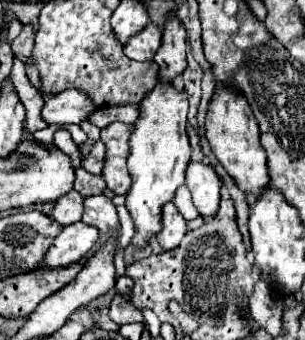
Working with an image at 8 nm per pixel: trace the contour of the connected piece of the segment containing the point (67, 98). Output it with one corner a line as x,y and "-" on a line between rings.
68,89
62,93
56,93
52,97
46,99
44,109
42,109
42,117
46,123
76,123
80,125
82,121
86,121
98,107
90,101
90,97
86,97
86,93
76,91
76,89

